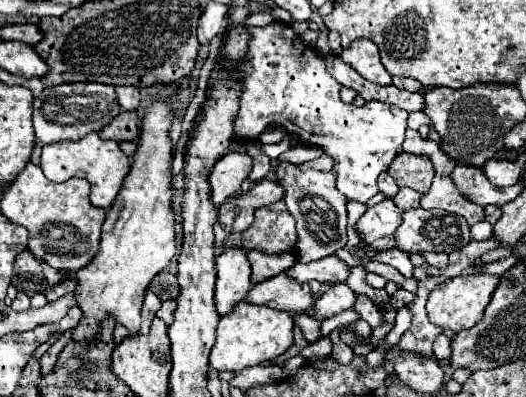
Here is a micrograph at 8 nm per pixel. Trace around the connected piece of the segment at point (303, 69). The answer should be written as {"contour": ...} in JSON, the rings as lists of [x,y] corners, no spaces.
{"contour":[[[270,23],[266,27],[250,27],[248,29],[252,35],[250,47],[248,47],[248,57],[244,65],[232,67],[230,71],[234,77],[244,77],[244,91],[240,95],[240,111],[234,121],[234,139],[256,139],[268,125],[282,125],[288,133],[300,135],[300,141],[306,145],[318,145],[326,153],[330,153],[336,159],[334,171],[338,173],[336,185],[338,189],[354,201],[366,203],[370,197],[378,193],[376,179],[378,175],[390,167],[392,159],[398,155],[398,149],[402,147],[404,141],[404,131],[406,131],[406,119],[408,113],[400,107],[380,103],[380,101],[370,101],[362,107],[356,107],[352,103],[344,103],[340,99],[340,83],[326,71],[326,61],[315,49],[304,43],[290,25],[284,23]]]}

